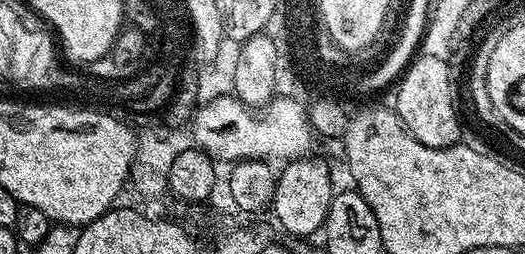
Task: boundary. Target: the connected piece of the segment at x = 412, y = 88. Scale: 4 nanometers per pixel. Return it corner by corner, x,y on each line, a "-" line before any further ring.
423,53
419,54
406,67
397,84
399,87
396,110
403,125
412,132
416,141
429,147
453,147
461,140
458,138
462,135
462,127
458,124
458,111
454,108
456,83
452,78
451,64
446,64
445,61
447,60
442,55
430,57

